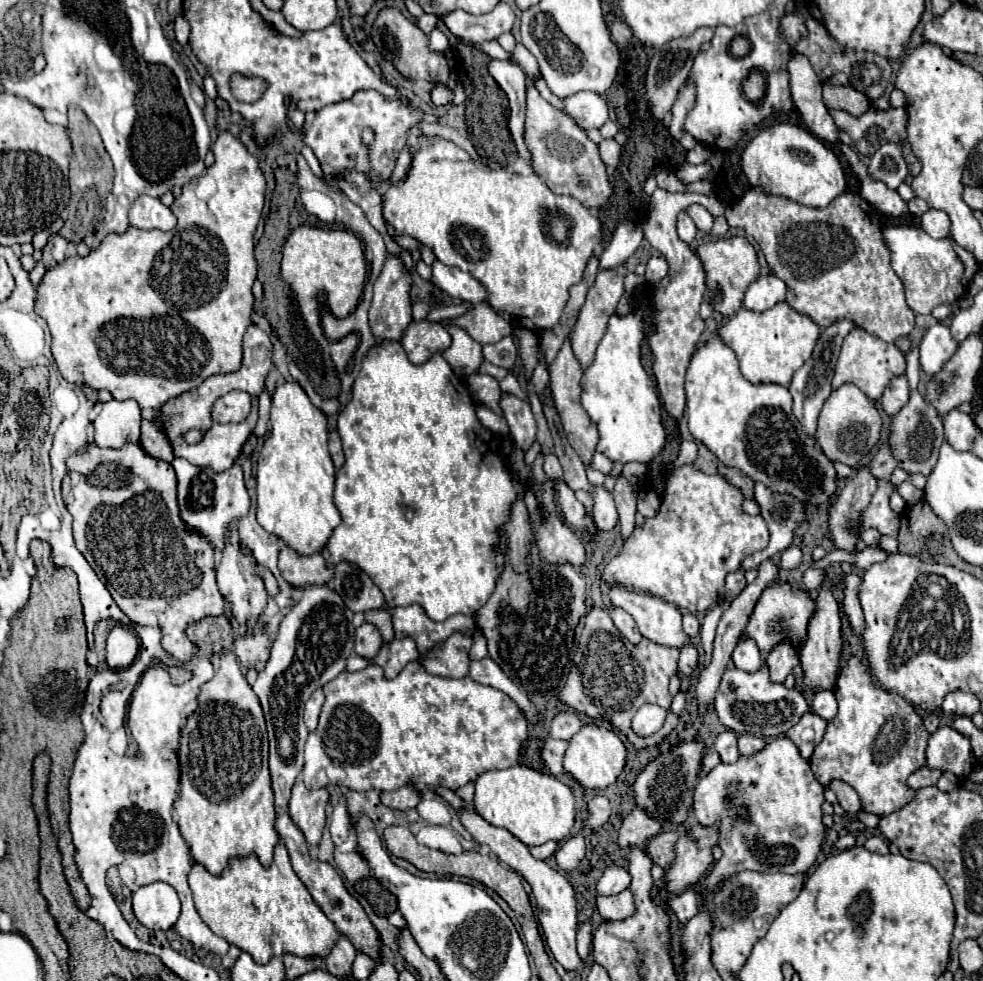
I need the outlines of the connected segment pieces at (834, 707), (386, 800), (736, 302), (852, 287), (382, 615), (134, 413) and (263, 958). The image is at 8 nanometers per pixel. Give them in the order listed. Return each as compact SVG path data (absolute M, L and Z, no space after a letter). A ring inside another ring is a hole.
M818 690L814 694L814 700L812 700L812 710L822 716L824 720L832 720L838 712L838 704L836 704L836 698L834 698L834 692L832 690Z
M402 786L402 788L392 790L392 792L382 792L380 800L388 808L408 810L408 808L414 808L416 802L420 802L420 796L418 796L418 792L412 790L412 786Z
M732 236L732 238L720 238L716 242L700 244L696 248L696 254L704 264L706 286L712 294L714 310L718 310L724 316L738 314L738 310L742 308L746 288L760 276L760 262L754 246L744 236ZM722 288L724 288L724 296L722 296Z
M750 190L740 202L726 208L726 218L730 226L740 226L758 242L774 274L788 286L786 302L794 310L808 314L820 326L826 328L848 318L858 328L882 338L884 342L896 342L914 330L914 312L908 308L904 286L890 266L890 250L882 236L880 216L858 194L844 192L826 208L808 208L792 200Z
M378 608L374 610L374 624L380 628L380 634L384 638L384 642L390 642L394 638L394 630L392 630L392 614L390 608Z
M110 400L100 404L100 414L94 420L94 428L96 428L96 436L94 442L100 448L120 448L124 446L124 442L132 440L138 442L140 438L140 406L136 400Z
M282 842L274 848L274 860L270 866L262 866L256 854L246 854L246 856L234 856L228 860L226 868L222 874L214 876L210 874L200 862L194 862L190 874L188 874L188 884L194 894L194 904L204 920L204 924L220 938L224 938L230 944L236 944L240 950L252 954L252 958L258 964L266 964L272 956L282 956L286 952L290 954L328 954L328 946L336 942L336 926L326 918L326 914L314 904L310 892L306 886L300 882L296 872L290 866L288 850Z

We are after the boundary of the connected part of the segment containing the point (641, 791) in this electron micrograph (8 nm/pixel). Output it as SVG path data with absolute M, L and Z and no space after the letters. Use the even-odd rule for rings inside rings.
M682 740L674 744L670 752L662 752L652 762L648 762L634 782L636 806L654 820L686 826L692 814L692 794L694 786L698 784L704 748L706 744L702 740Z

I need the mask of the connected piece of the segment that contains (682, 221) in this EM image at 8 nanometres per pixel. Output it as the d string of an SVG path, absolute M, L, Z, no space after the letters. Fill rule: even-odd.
M680 212L678 214L678 236L684 240L684 242L692 242L694 240L694 236L696 236L696 226L694 226L694 222L692 222L692 218L686 214L686 212Z

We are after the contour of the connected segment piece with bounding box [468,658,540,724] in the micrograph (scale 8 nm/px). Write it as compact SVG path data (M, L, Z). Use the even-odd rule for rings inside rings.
M484 658L484 660L472 662L468 676L470 676L472 680L480 682L480 684L492 686L492 688L508 694L508 696L518 704L518 708L526 714L526 718L528 718L530 724L540 724L540 714L538 714L538 710L534 708L534 704L532 704L532 700L528 698L528 694L526 694L524 690L520 690L520 688L500 670L500 666L496 666L496 662L492 662L492 658Z

